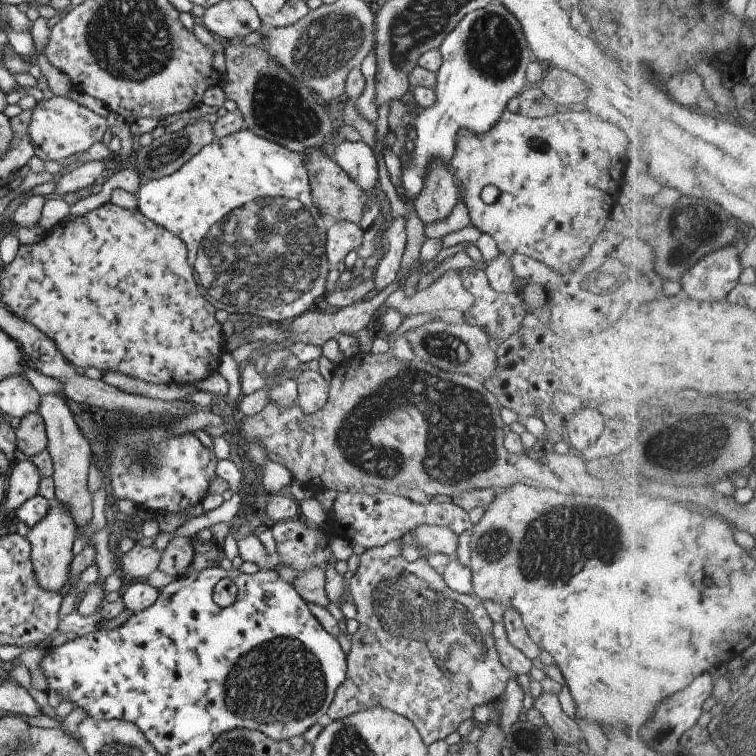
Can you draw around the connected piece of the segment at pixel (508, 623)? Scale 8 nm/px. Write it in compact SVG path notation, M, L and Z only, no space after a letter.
M505 608L500 622L503 624L507 640L511 646L522 652L529 660L537 658L541 648L529 638L517 610Z

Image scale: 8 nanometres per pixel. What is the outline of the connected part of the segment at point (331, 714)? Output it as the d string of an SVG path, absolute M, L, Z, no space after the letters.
M401 538L365 549L359 555L359 564L347 586L355 606L358 629L350 635L345 680L337 686L324 722L380 706L407 718L427 746L455 732L461 721L471 717L473 706L487 704L503 693L511 672L499 662L492 638L492 622L481 600L450 589L423 556L407 562L405 556L401 556Z

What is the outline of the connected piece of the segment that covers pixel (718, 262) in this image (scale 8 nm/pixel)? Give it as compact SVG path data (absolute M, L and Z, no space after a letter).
M735 244L709 254L681 277L682 291L700 301L725 301L731 290L740 283L743 272L740 253L742 246Z

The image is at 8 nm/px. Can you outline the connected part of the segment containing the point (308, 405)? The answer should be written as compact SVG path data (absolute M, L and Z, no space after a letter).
M300 368L293 378L296 382L296 405L303 414L313 414L323 408L328 399L328 384L319 375L319 371Z

